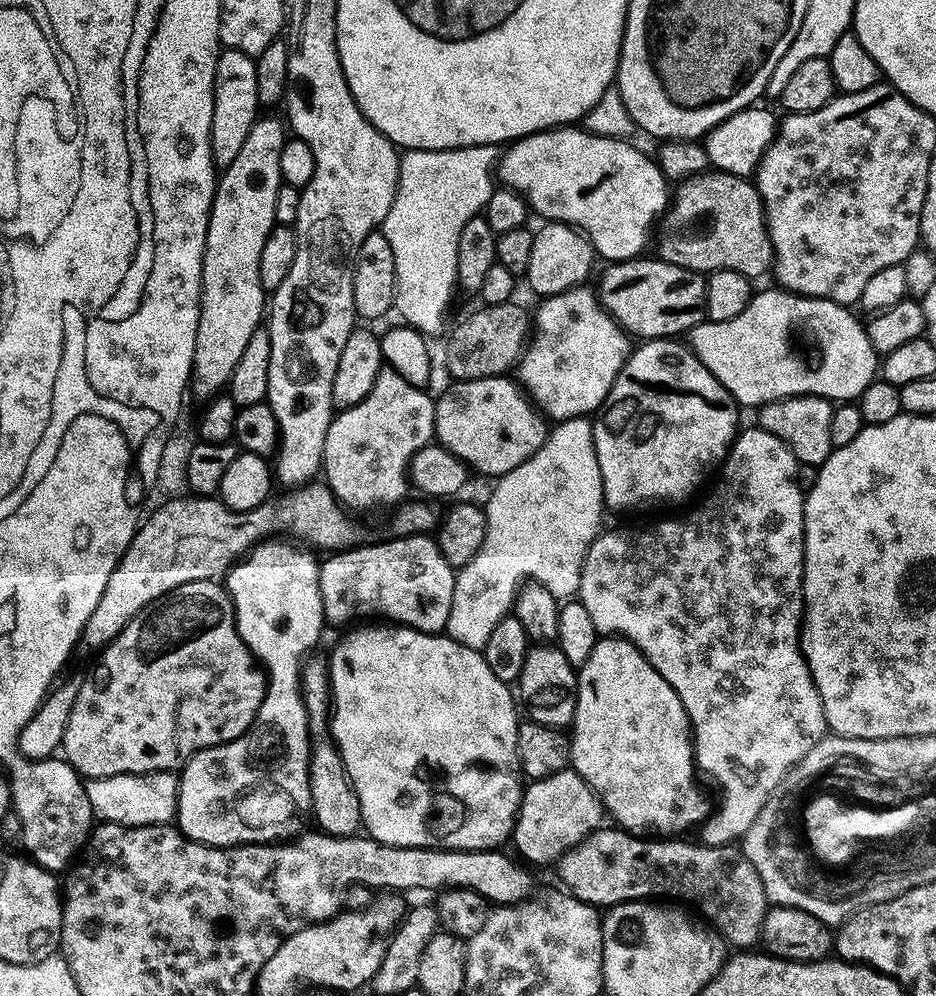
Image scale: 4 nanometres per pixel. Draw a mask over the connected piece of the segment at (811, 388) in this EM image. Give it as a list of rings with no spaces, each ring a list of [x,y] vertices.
[[[775,290],[753,295],[750,306],[730,322],[703,322],[692,332],[690,347],[696,356],[718,378],[718,382],[732,395],[741,409],[763,409],[781,400],[796,396],[817,396],[833,402],[859,401],[863,392],[878,380],[882,368],[881,357],[874,350],[868,329],[851,316],[849,309],[833,300],[814,300],[787,290]]]

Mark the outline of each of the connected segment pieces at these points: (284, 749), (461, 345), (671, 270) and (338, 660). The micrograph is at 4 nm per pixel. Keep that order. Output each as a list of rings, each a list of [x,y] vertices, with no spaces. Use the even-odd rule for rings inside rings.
[[[272,538],[257,544],[250,555],[241,559],[226,576],[228,595],[236,608],[236,628],[268,678],[268,693],[262,702],[262,710],[252,723],[252,729],[242,738],[202,750],[182,769],[179,777],[178,827],[189,840],[208,844],[212,848],[239,848],[250,844],[272,846],[287,841],[287,836],[297,835],[292,823],[303,812],[308,814],[312,810],[312,746],[308,734],[307,706],[301,692],[301,673],[306,667],[304,655],[319,642],[320,635],[326,629],[320,589],[322,573],[311,551],[283,544],[280,540],[283,539]]]
[[[513,302],[494,306],[493,308],[481,307],[481,312],[468,316],[452,332],[448,340],[448,372],[453,381],[461,380],[485,380],[486,378],[507,377],[512,367],[521,363],[522,357],[530,344],[530,337],[534,332],[534,320],[524,308],[519,308],[519,303]]]
[[[663,258],[648,259],[626,260],[605,267],[608,269],[600,280],[600,288],[598,287],[600,306],[628,333],[629,337],[642,336],[640,338],[646,342],[683,337],[684,320],[690,319],[699,308],[701,311],[705,307],[708,299],[708,281],[701,273],[691,272]]]
[[[403,626],[384,627],[388,628],[360,628],[357,632],[350,633],[330,652],[334,705],[331,735],[358,794],[367,835],[391,848],[430,848],[446,852],[490,852],[499,849],[504,846],[500,844],[507,840],[509,843],[513,839],[516,818],[520,814],[520,805],[524,802],[526,791],[518,754],[522,716],[516,713],[518,700],[513,689],[494,678],[494,670],[490,670],[490,662],[486,662],[483,651],[462,646],[447,634],[415,632],[414,629]]]

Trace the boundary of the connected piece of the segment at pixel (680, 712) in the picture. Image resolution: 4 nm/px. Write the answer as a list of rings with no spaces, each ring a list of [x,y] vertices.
[[[600,638],[578,675],[576,723],[570,732],[571,767],[600,797],[607,815],[611,819],[613,816],[623,831],[636,834],[652,834],[655,828],[660,834],[682,834],[678,832],[686,831],[688,824],[698,823],[694,729],[682,706],[682,698],[674,694],[674,686],[623,638]]]

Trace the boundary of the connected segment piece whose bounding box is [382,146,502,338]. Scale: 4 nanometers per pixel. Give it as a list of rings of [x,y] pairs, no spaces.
[[[496,146],[403,153],[400,185],[382,231],[394,249],[394,262],[398,262],[395,311],[407,327],[428,338],[444,328],[452,295],[458,292],[458,242],[462,242],[466,222],[481,215],[497,192],[492,171],[497,171],[501,156]]]

